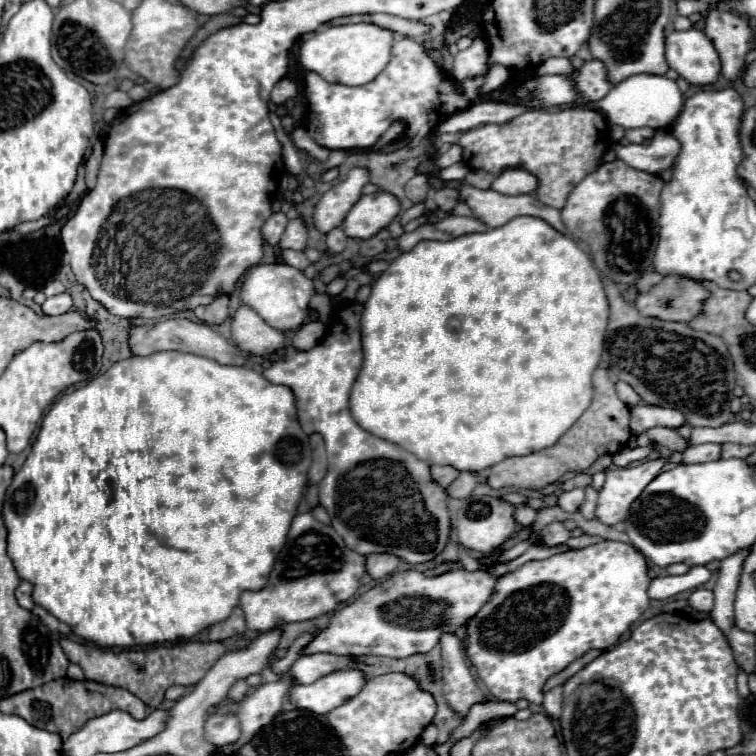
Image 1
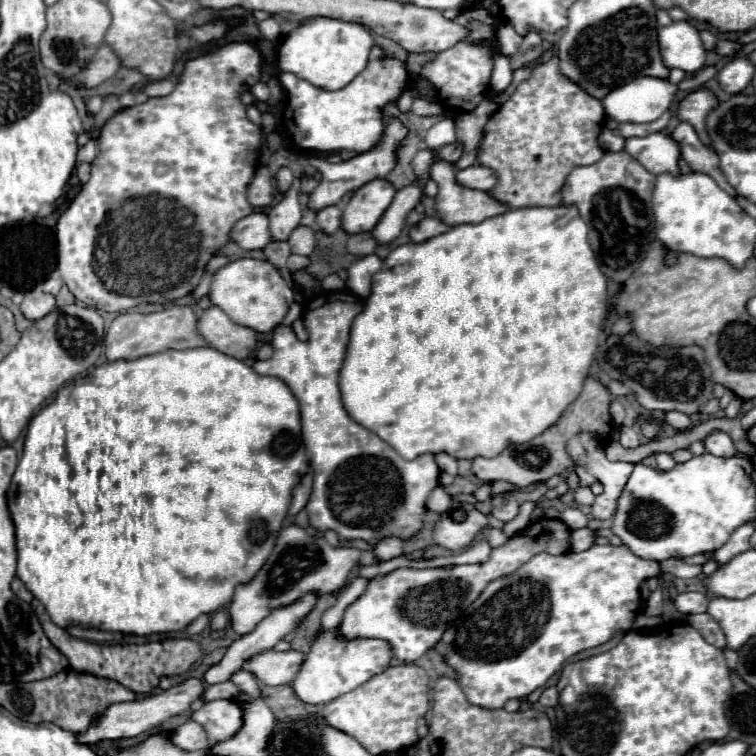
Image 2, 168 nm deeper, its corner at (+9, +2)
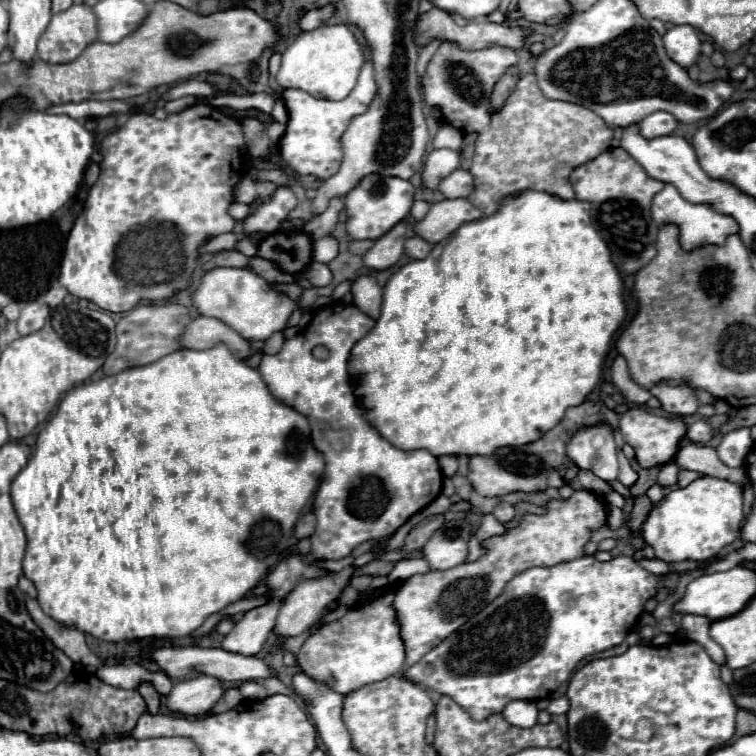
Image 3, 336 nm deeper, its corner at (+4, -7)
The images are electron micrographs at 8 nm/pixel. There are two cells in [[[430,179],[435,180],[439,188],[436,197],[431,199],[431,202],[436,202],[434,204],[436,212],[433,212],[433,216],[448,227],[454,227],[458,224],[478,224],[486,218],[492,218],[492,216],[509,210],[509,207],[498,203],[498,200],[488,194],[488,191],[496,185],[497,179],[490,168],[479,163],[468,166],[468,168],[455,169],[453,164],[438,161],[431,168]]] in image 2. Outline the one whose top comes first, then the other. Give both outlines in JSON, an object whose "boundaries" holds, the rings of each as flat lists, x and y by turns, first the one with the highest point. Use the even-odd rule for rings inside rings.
{"boundaries":[[[438,161,430,172,430,179,435,180,439,188,436,197,431,199,431,202,436,202,434,204,436,212,433,212,433,216,443,224,448,225,448,227,454,227,458,224,478,224,478,222,482,222,486,218,492,218,492,216,497,216,497,214,502,214,502,212,509,210,509,207,498,203,498,200,492,198,488,192,471,190,471,188,460,186,460,184,456,183,456,171,455,165]],[[475,163,468,168,457,169,455,172,456,183,462,187,471,188,471,190,482,190,488,192,496,185,497,179,490,168]]]}

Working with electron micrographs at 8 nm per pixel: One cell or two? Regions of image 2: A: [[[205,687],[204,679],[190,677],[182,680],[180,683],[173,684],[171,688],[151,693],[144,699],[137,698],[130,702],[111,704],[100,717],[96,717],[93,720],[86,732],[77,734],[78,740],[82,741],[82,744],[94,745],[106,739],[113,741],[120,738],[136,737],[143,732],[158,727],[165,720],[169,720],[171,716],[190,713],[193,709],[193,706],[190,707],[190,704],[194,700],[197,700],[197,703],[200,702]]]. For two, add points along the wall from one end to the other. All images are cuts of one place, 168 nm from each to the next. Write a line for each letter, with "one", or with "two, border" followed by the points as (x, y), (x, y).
A: one

